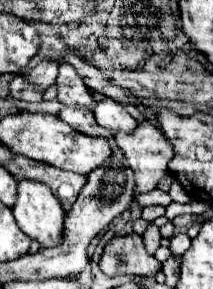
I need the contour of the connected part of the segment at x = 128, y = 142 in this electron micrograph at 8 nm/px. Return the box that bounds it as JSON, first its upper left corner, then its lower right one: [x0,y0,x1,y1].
[116,121,174,193]

